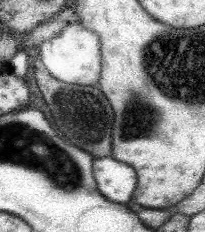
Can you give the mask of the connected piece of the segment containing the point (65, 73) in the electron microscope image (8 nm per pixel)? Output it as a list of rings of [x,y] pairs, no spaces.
[[[68,23],[56,37],[40,44],[40,61],[46,71],[64,83],[94,85],[100,73],[100,41],[80,23]]]

